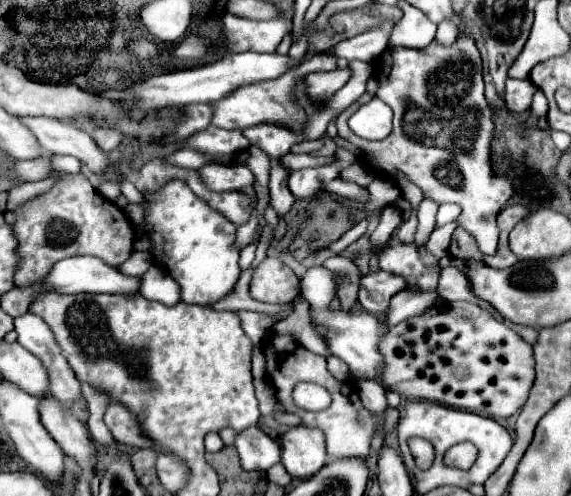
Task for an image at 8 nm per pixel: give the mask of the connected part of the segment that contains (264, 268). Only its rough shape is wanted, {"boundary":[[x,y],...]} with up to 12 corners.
{"boundary":[[267,257],[251,279],[251,297],[289,303],[299,279],[277,257]]}

